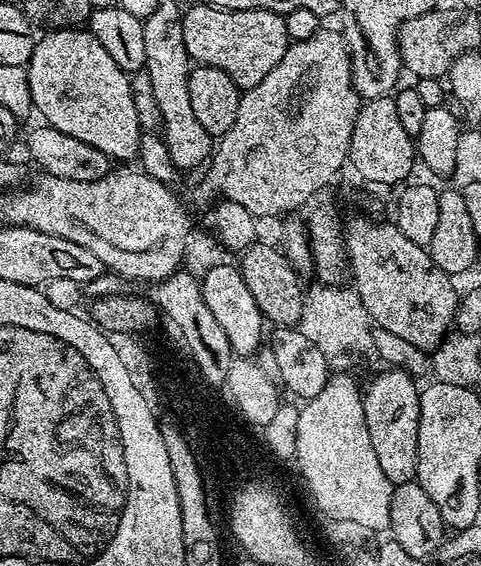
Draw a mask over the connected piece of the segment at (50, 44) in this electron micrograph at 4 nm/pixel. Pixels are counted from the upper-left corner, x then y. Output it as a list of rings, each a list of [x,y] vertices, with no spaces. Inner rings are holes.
[[[73,27],[71,29],[57,29],[55,31],[48,31],[45,32],[45,37],[42,38],[42,36],[35,42],[35,45],[33,47],[33,55],[30,58],[30,60],[27,63],[27,70],[28,70],[28,83],[30,85],[30,95],[32,96],[32,108],[35,110],[35,112],[38,114],[41,113],[43,120],[47,122],[47,124],[52,125],[57,129],[58,131],[66,131],[66,135],[74,135],[74,139],[82,139],[82,143],[90,143],[90,147],[98,147],[98,151],[102,151],[105,155],[107,155],[113,162],[116,161],[128,161],[133,158],[135,158],[138,154],[138,143],[140,142],[140,124],[138,123],[138,115],[134,111],[134,95],[130,91],[130,77],[129,74],[124,73],[121,71],[121,69],[118,67],[118,63],[114,63],[114,59],[110,59],[110,55],[106,55],[106,47],[102,47],[102,43],[98,43],[98,39],[94,39],[94,35],[92,33],[89,33],[87,28],[84,27]]]

